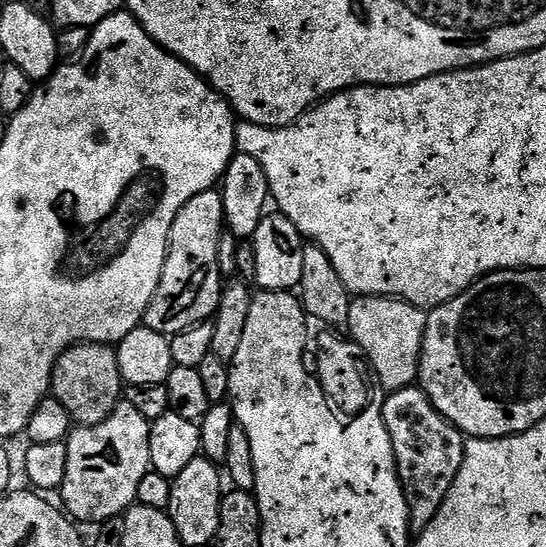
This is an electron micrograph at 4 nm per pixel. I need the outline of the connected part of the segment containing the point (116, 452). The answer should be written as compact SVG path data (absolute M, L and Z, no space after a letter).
M121 401L116 410L106 420L102 420L102 424L97 426L76 426L72 433L68 435L66 441L68 444L68 455L66 456L66 480L58 491L59 497L64 497L62 501L63 509L66 511L69 518L77 523L96 522L95 524L103 524L109 522L112 518L121 517L127 511L128 507L136 502L138 496L138 484L142 484L142 476L146 476L152 470L152 461L150 460L150 432L152 427L142 416L142 412L138 412L138 408L134 408L128 401Z

